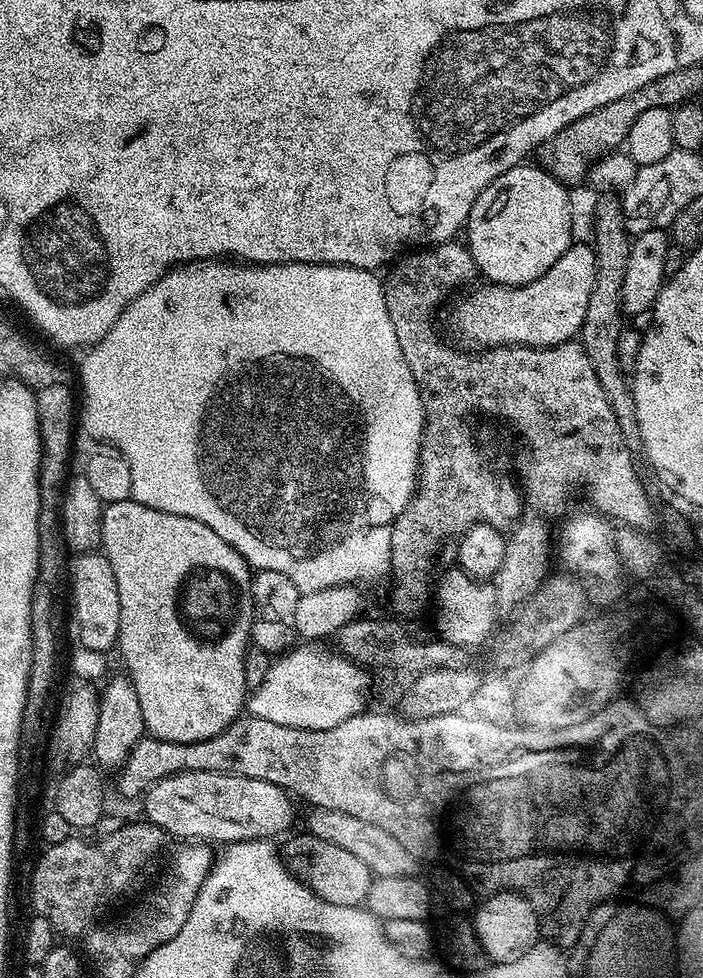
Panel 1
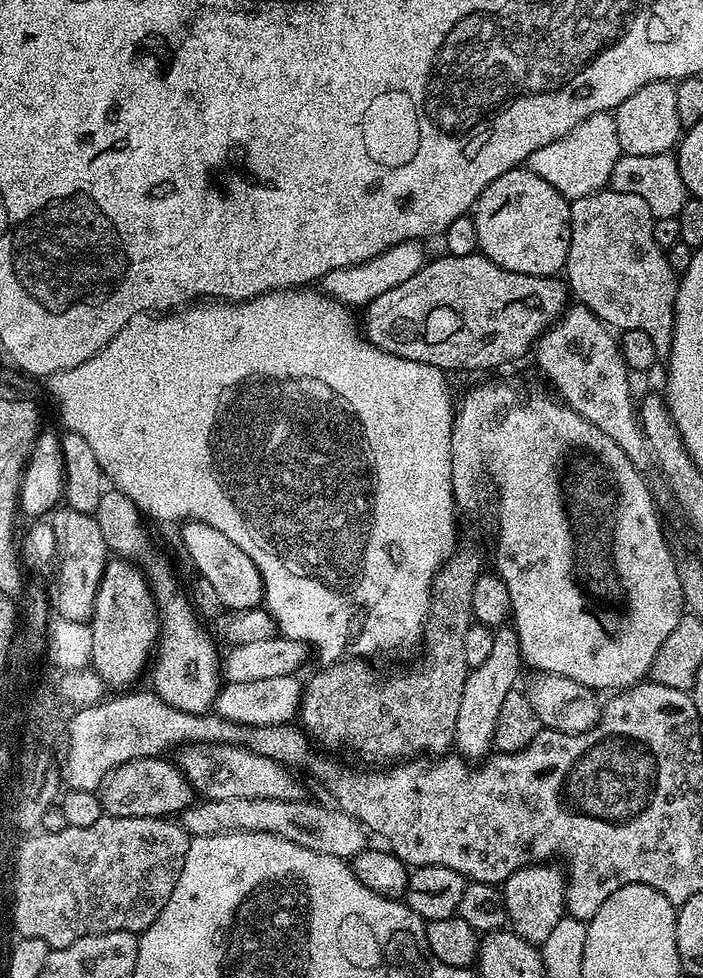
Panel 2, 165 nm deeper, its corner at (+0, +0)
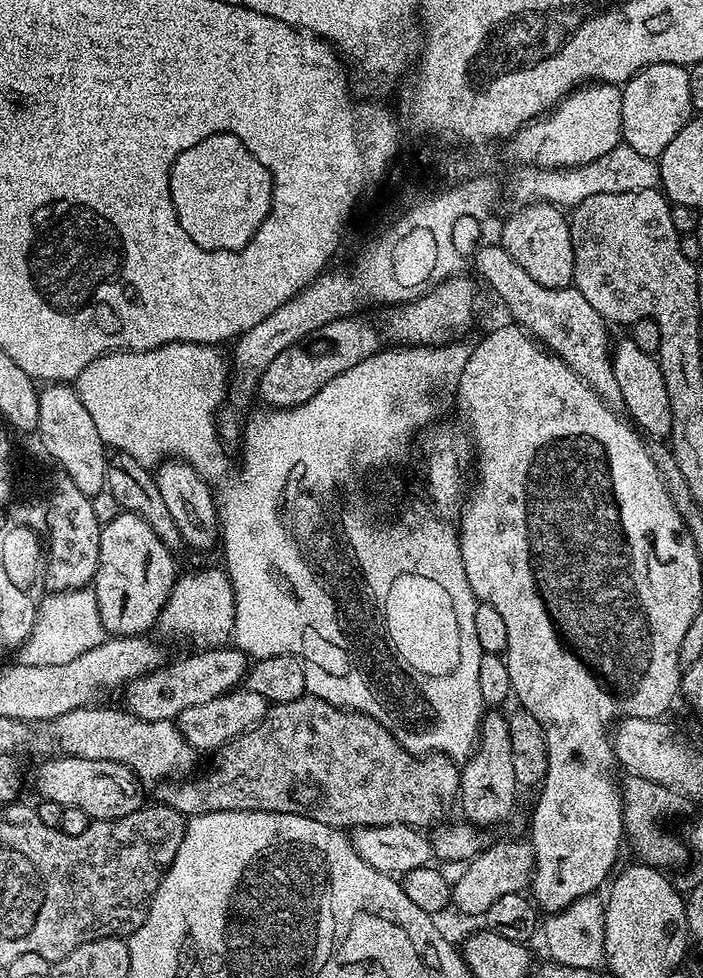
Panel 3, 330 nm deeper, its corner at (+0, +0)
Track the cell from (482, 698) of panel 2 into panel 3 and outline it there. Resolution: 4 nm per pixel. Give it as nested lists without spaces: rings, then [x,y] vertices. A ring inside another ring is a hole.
[[[492,710],[480,721],[480,738],[471,756],[460,768],[459,807],[464,807],[463,819],[477,826],[500,824],[516,804],[518,785],[514,778],[514,757],[510,755],[510,730],[508,716],[503,711]]]

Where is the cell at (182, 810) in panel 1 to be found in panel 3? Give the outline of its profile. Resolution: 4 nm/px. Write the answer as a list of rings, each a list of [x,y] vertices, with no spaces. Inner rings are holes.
[[[62,755],[45,760],[48,761],[36,772],[36,792],[40,800],[60,803],[64,809],[82,810],[89,821],[126,818],[126,814],[134,814],[145,807],[140,777],[122,766],[122,762]]]

